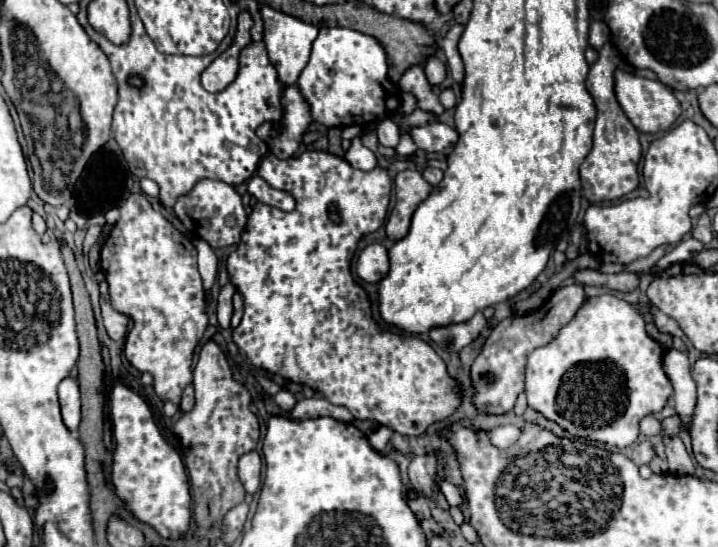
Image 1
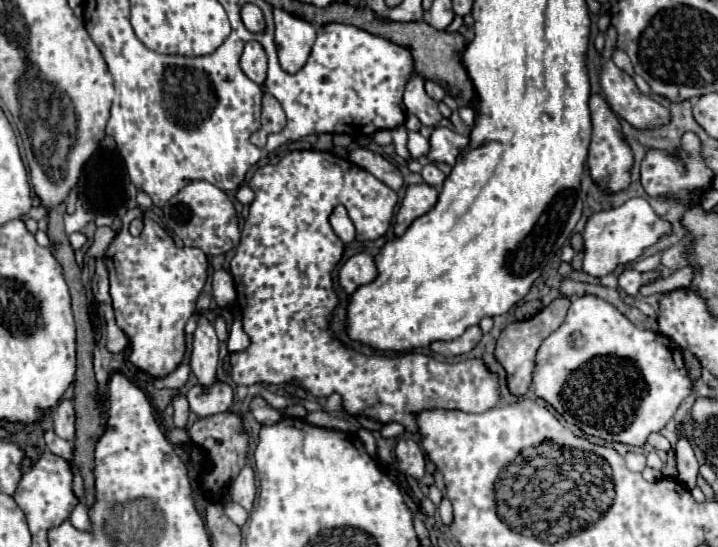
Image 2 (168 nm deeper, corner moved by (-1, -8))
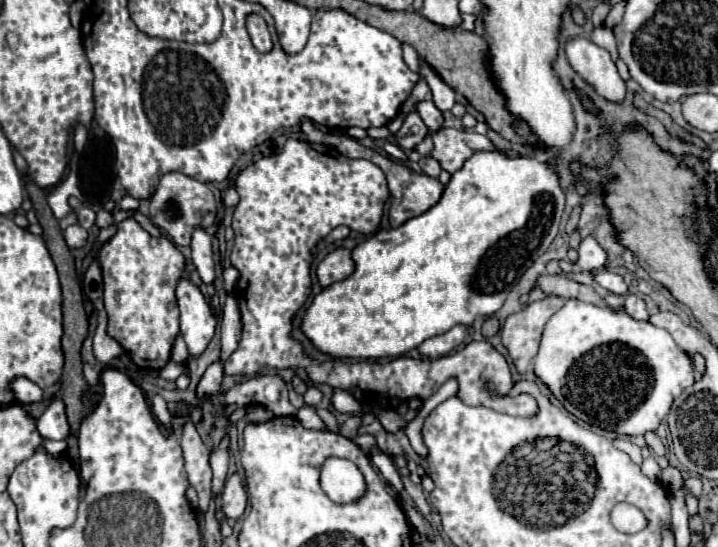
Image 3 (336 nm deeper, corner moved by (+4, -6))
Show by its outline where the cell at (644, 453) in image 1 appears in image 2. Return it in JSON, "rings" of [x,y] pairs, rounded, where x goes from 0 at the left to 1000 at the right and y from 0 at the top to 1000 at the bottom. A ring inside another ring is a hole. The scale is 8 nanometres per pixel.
{"rings":[[[872,828],[872,850],[875,857],[891,865],[900,854],[900,835],[894,828]]]}

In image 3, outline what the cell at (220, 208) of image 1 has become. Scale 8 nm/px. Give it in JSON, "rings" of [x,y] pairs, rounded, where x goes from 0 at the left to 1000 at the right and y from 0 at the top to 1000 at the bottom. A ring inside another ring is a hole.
{"rings":[[[233,316],[221,327],[221,338],[216,353],[210,356],[210,375],[208,375],[208,397],[213,411],[219,411],[227,426],[235,430],[235,437],[244,448],[263,448],[266,444],[266,415],[294,415],[302,397],[302,371],[291,342],[269,324],[260,324],[255,316]]]}

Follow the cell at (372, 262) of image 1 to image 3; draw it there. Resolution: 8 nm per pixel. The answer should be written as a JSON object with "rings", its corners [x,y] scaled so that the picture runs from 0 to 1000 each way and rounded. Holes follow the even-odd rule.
{"rings":[[[472,452],[467,459],[461,459],[439,492],[442,510],[447,517],[447,525],[458,525],[461,517],[469,517],[472,510],[481,510],[483,503],[489,503],[492,495],[492,481],[489,481],[489,459],[481,452]]]}

